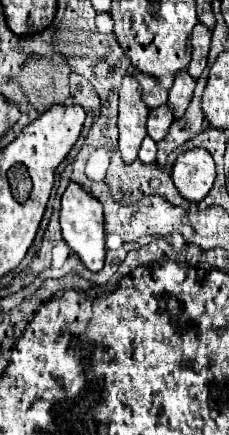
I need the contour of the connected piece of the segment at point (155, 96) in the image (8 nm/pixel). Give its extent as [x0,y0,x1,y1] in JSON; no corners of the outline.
[128,68,168,108]

